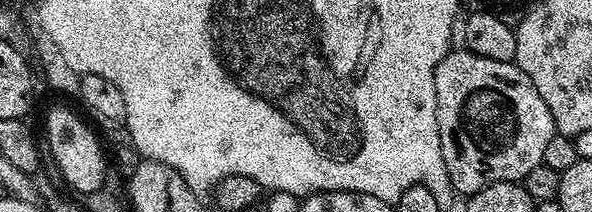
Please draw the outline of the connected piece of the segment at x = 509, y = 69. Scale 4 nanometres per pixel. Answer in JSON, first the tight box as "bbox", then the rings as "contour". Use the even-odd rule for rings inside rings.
{"bbox":[436,47,556,194],"contour":[[[465,47],[446,54],[436,67],[436,123],[440,131],[440,151],[444,155],[446,174],[455,194],[479,193],[484,187],[501,181],[522,183],[528,171],[542,164],[544,150],[556,132],[552,111],[540,99],[540,91],[532,87],[532,79],[520,71],[513,61],[484,59]]]}

